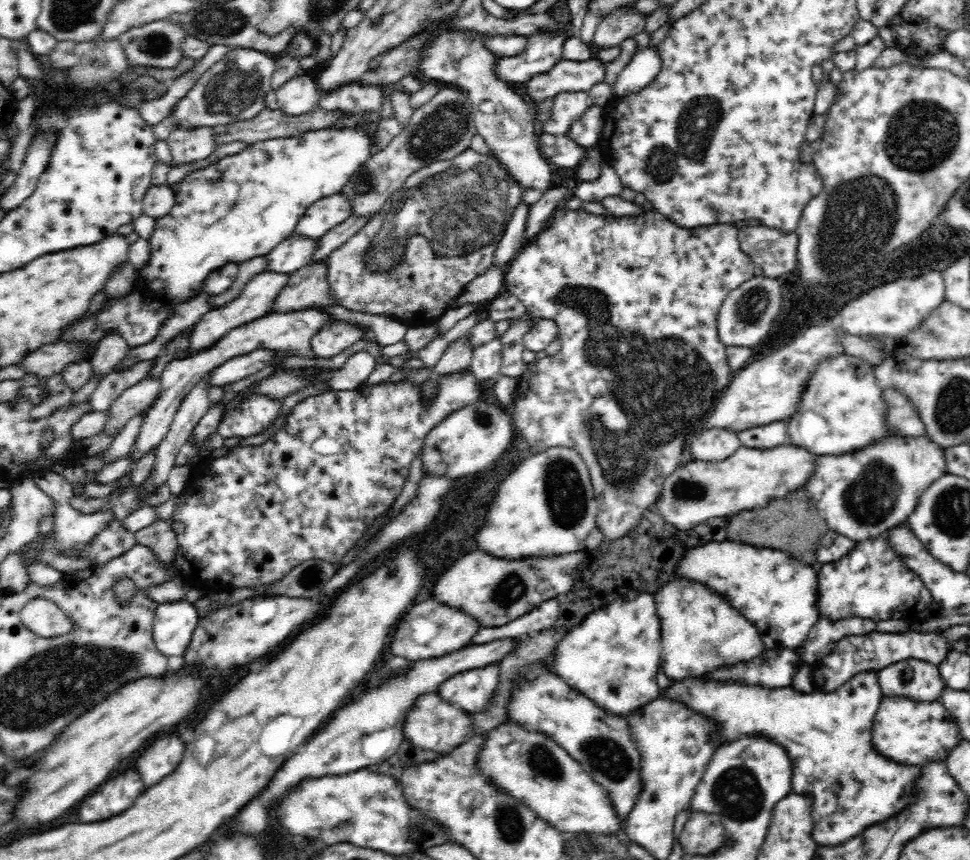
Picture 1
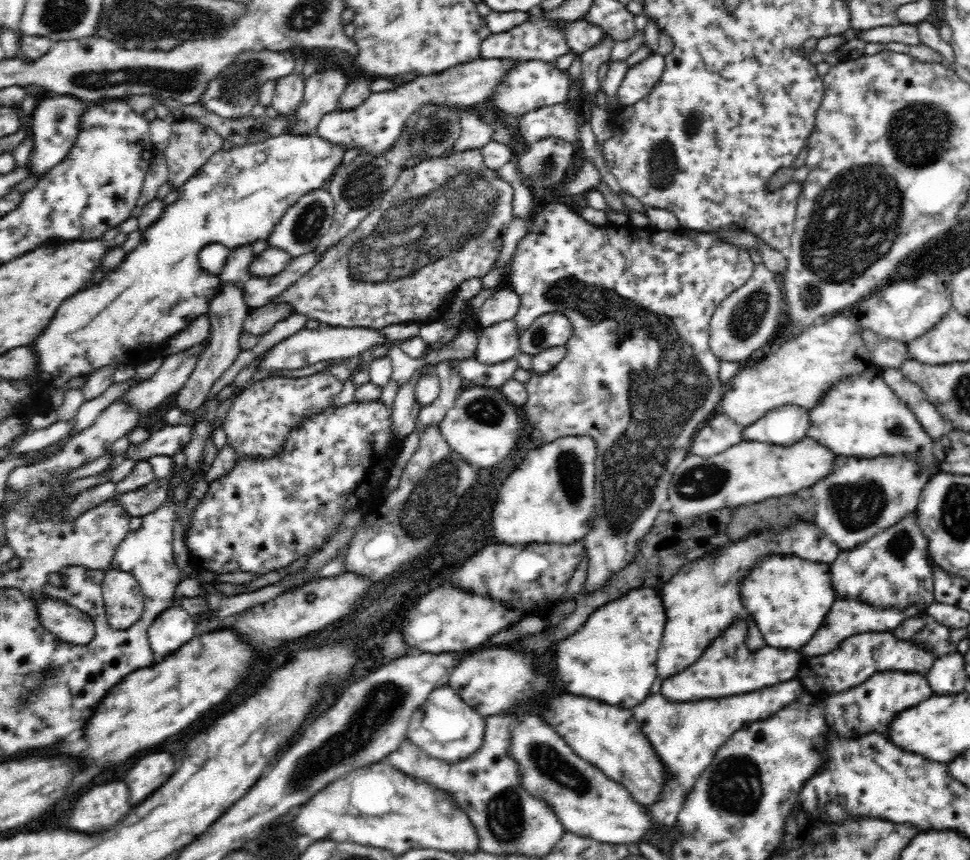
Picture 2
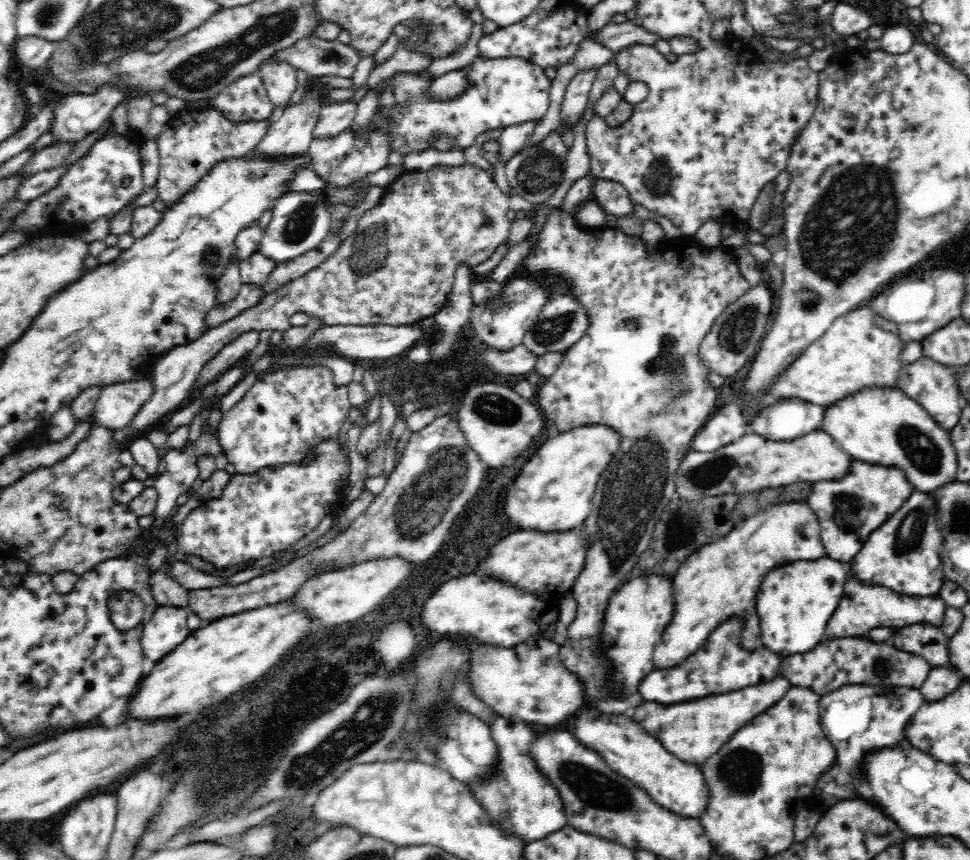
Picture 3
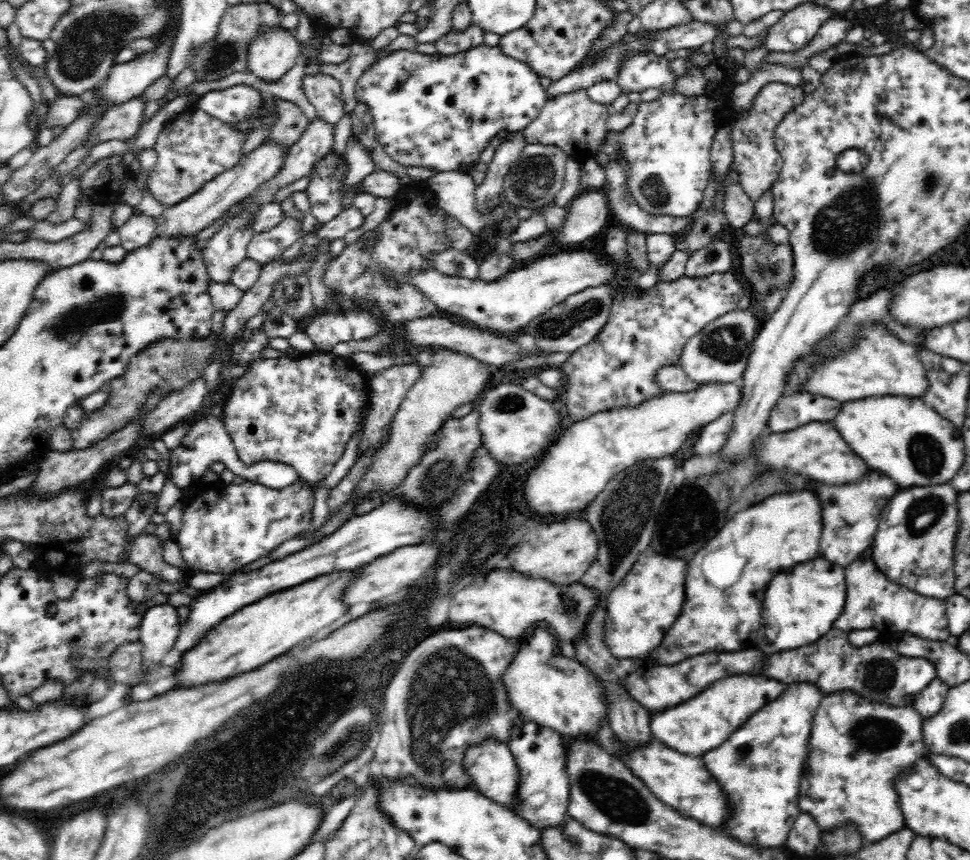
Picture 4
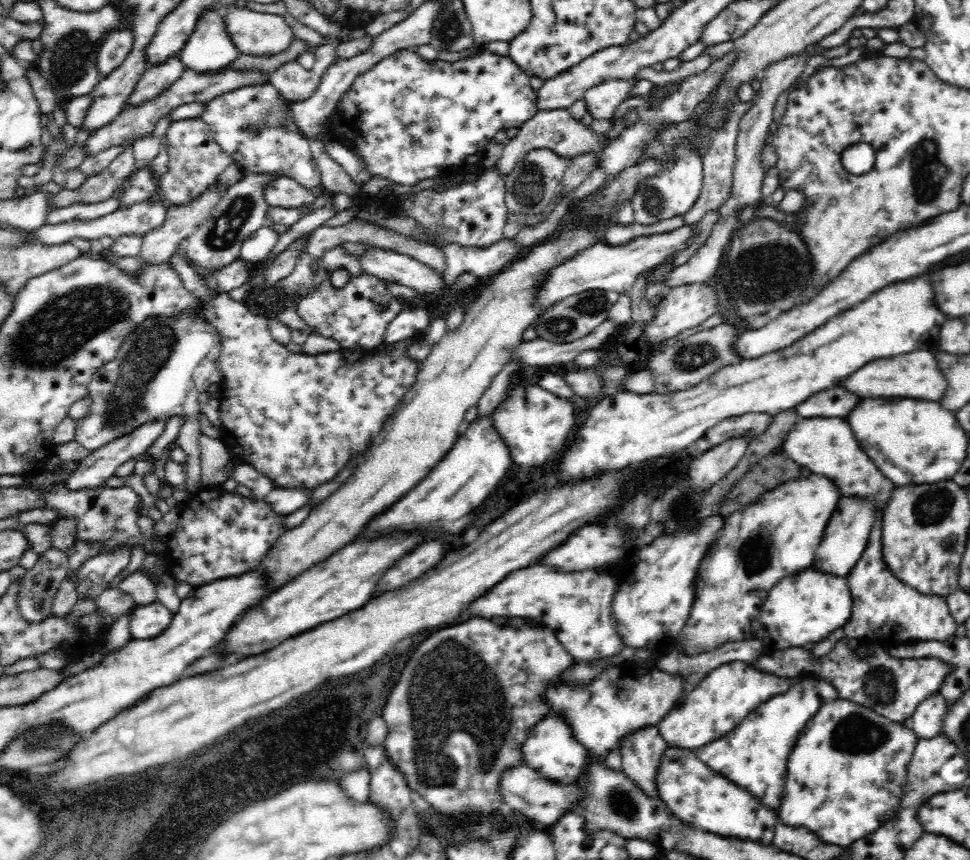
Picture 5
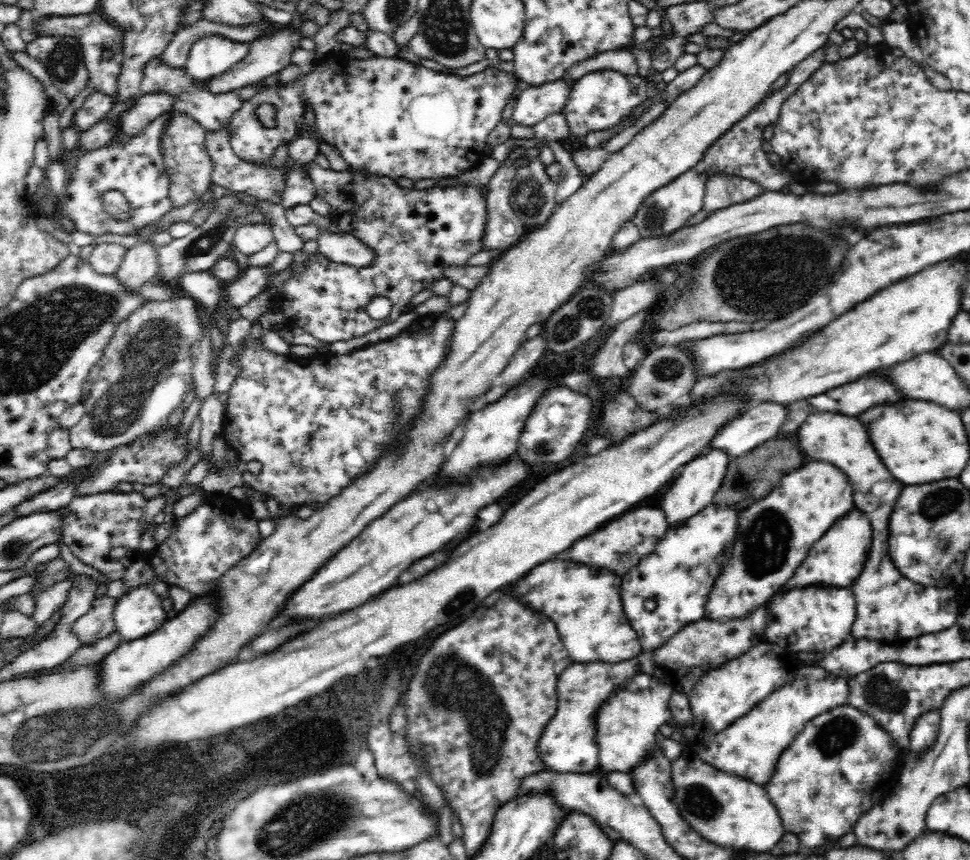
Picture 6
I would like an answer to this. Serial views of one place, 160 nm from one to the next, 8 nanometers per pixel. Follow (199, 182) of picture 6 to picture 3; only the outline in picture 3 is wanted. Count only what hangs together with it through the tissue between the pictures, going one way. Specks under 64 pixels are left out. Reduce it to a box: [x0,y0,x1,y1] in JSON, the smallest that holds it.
[154,109,271,206]

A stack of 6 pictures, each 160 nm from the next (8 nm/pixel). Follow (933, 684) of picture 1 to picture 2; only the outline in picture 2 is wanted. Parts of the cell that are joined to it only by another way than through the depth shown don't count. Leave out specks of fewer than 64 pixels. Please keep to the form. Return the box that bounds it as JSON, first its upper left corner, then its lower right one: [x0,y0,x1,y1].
[823,670,934,738]

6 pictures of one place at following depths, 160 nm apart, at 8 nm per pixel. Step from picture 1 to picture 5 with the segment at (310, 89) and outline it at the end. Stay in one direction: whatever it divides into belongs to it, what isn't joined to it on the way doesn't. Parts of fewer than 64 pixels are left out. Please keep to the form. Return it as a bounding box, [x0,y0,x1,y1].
[224,6,298,57]

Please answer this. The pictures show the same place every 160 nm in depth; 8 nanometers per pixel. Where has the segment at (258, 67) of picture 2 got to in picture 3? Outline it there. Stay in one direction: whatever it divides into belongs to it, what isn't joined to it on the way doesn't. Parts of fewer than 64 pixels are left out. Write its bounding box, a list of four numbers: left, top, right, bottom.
[265,36,360,79]

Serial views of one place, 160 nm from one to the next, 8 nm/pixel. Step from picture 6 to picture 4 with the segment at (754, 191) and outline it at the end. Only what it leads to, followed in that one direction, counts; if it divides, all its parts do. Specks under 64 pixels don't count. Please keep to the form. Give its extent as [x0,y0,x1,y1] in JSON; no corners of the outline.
[602,164,692,234]

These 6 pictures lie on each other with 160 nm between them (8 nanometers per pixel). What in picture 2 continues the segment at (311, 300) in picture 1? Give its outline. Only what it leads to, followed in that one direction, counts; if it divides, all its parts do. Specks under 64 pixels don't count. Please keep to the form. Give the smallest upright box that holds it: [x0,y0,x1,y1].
[243,302,296,336]

